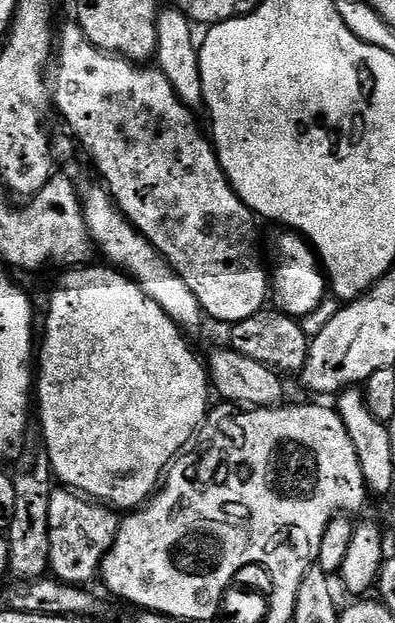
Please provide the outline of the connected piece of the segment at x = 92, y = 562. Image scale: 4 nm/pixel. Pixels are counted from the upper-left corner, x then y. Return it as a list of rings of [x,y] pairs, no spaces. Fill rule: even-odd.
[[[55,488],[48,500],[50,574],[73,586],[85,587],[99,577],[102,561],[114,543],[119,515],[111,507],[69,488]]]

